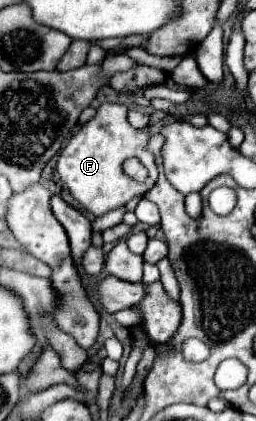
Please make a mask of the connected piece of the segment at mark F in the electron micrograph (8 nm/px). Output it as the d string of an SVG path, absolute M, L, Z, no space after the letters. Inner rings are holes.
M104 102L98 108L96 116L78 128L78 132L68 140L62 154L58 156L56 170L60 178L68 186L70 194L96 218L116 210L118 206L124 206L124 202L130 202L136 196L144 196L152 188L152 184L156 184L158 178L154 156L146 150L150 134L146 130L132 128L126 120L126 112L128 108L124 104ZM126 158L138 158L148 168L148 180L144 184L136 184L128 180L126 174L122 174L122 162ZM116 188L120 194L118 198Z

